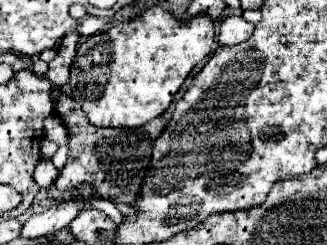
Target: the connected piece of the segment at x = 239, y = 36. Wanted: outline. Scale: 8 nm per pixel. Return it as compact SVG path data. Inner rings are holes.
M228 16L222 26L220 26L220 36L218 42L222 46L232 46L248 40L254 32L254 24L246 22L242 16Z

